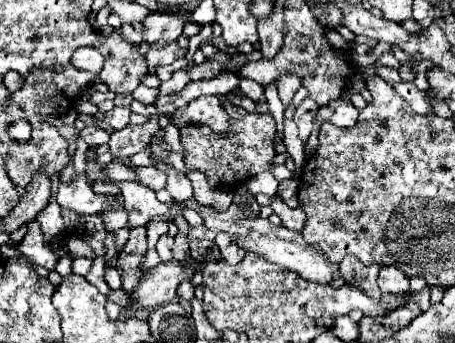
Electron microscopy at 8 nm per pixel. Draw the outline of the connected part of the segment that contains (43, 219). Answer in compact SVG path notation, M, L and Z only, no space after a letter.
M60 172L52 178L51 199L48 205L38 213L35 220L43 232L45 241L50 243L61 236L66 230L61 216L61 207L56 201L57 190L60 186Z

